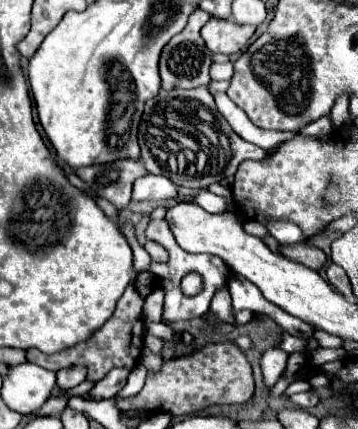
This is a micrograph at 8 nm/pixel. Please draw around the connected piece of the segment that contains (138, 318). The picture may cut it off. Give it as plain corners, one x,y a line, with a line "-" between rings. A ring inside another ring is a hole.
126,289
122,299
118,301
116,311
110,317
110,321
106,321
106,325
102,325
102,329
92,333
86,341
82,341
70,349
62,349
60,353
54,353
54,355
44,355
38,349
28,349
26,351
28,361
36,363
44,369
50,369
50,371
58,371
58,369
72,367
72,365
84,365
84,367
88,367
88,379
90,381
100,381
114,367
132,369
138,361
138,355
142,353
142,347
144,347
144,341
142,341
142,333
144,333
142,305
144,305
144,299
138,295
138,291

